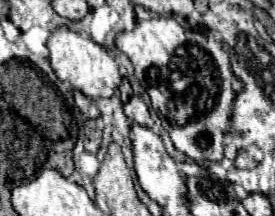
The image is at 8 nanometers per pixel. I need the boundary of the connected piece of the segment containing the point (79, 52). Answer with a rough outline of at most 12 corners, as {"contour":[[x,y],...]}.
{"contour":[[62,25],[50,35],[56,77],[92,99],[122,77],[106,47]]}

